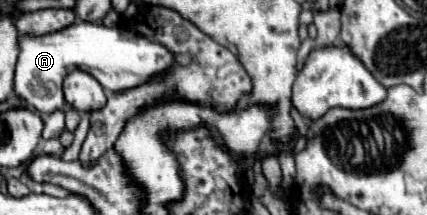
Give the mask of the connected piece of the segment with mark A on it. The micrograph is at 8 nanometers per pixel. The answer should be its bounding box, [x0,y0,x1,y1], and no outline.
[16,21,176,113]

